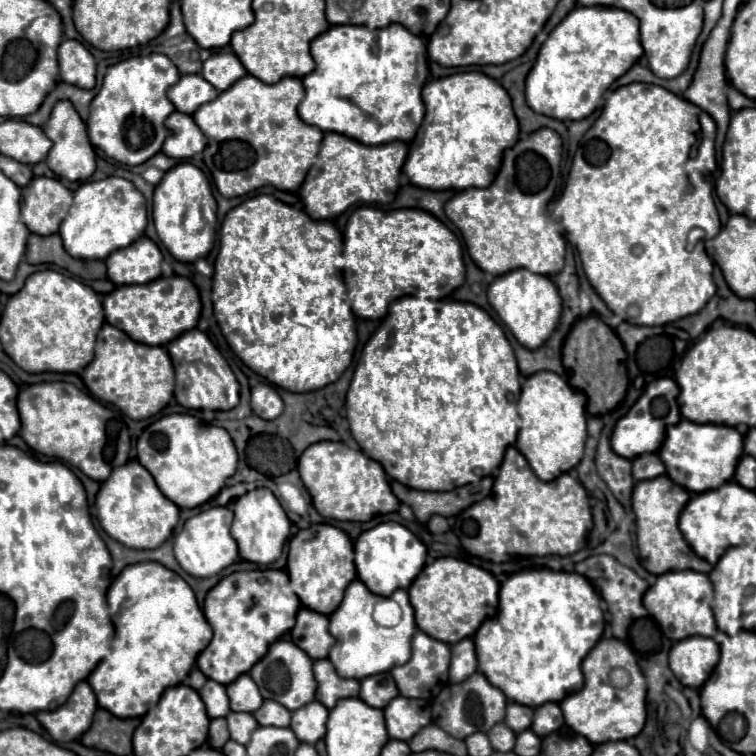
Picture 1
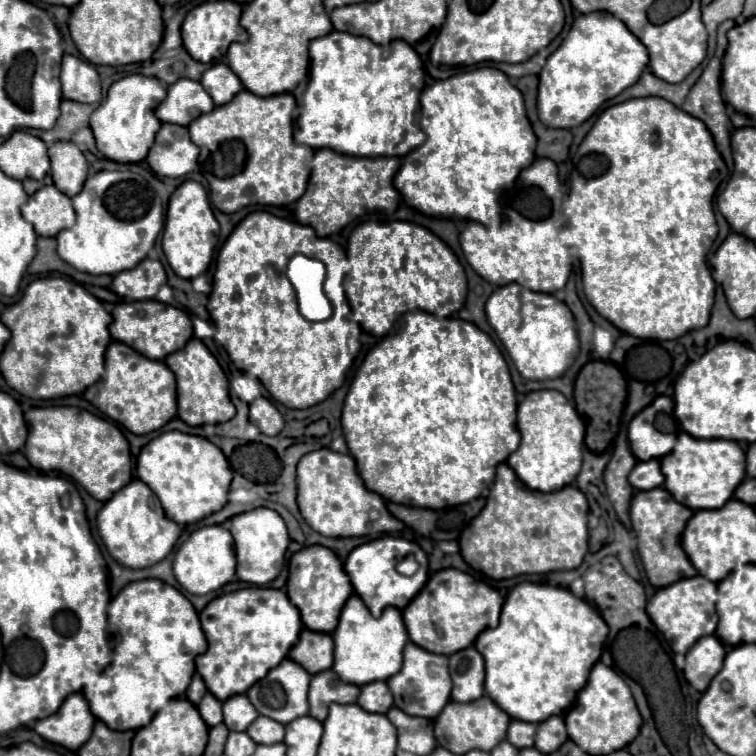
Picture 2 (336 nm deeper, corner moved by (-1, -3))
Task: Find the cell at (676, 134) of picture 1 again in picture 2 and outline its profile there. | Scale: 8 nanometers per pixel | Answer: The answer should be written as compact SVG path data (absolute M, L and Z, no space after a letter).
M631 98L623 104L609 106L607 110L601 112L585 140L579 144L577 154L573 158L573 172L571 172L571 190L569 198L565 202L565 218L567 224L571 226L571 240L573 250L579 256L581 262L581 276L583 276L583 292L585 298L591 302L591 306L605 318L609 320L615 328L619 328L625 334L637 336L637 338L649 338L649 340L675 340L683 336L689 330L697 330L707 326L709 314L713 308L713 298L715 298L715 280L711 276L711 270L707 263L707 255L717 238L717 222L715 222L714 200L721 180L727 174L725 162L721 154L717 152L711 134L707 132L707 126L683 112L681 108L673 106L671 102L663 98Z

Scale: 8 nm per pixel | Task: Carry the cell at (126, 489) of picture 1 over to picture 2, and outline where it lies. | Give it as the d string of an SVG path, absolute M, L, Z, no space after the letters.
M131 480L103 504L97 514L97 532L107 552L125 568L147 568L161 562L181 534L179 526L165 516L157 496L141 480Z

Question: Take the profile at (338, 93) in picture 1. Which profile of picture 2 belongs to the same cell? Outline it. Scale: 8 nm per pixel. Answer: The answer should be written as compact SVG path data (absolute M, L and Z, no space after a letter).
M333 30L323 38L315 38L309 44L311 74L305 86L297 86L293 96L297 98L297 110L293 121L293 138L297 144L311 146L315 150L329 148L345 156L405 156L419 144L425 134L417 126L419 94L423 90L423 66L417 52L403 40L393 40L389 46L379 46L363 36Z

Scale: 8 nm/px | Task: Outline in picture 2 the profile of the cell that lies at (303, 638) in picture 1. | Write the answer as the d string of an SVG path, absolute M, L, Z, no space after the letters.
M303 630L299 642L289 652L289 658L307 668L307 672L317 674L333 666L333 640L329 634Z

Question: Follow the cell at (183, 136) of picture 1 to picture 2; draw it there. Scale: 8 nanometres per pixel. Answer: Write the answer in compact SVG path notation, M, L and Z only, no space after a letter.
M163 124L151 152L147 154L147 164L157 176L181 178L195 170L197 158L199 148L187 136L187 128Z

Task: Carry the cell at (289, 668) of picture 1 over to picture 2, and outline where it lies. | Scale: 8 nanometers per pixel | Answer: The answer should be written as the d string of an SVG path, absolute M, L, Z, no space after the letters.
M285 658L263 680L255 682L249 688L247 698L251 700L251 704L255 704L255 710L259 714L263 714L271 720L277 720L281 724L289 724L291 720L299 718L299 716L305 716L309 712L309 704L307 704L309 682L311 682L311 676L307 674L307 670L303 666L299 666L297 662L293 662L291 658Z

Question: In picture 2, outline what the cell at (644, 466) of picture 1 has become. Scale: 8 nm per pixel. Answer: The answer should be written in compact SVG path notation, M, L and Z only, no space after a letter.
M659 460L637 462L635 468L631 470L631 476L627 476L627 480L631 480L631 486L635 490L663 486L663 472L659 472Z

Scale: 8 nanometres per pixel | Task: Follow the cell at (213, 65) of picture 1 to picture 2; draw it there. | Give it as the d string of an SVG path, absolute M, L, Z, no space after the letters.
M213 64L203 76L201 76L201 84L207 90L207 94L213 98L215 106L227 104L235 94L239 94L243 90L241 80L231 72L231 68L227 64Z

